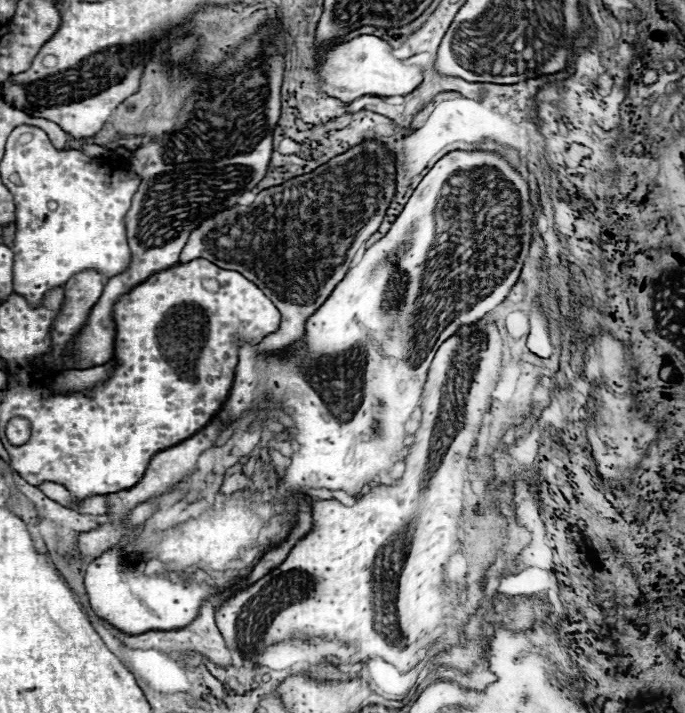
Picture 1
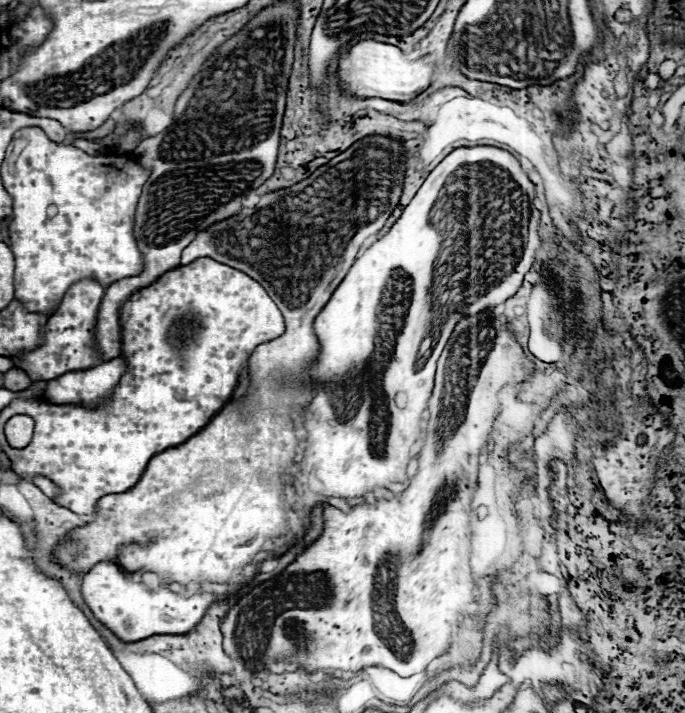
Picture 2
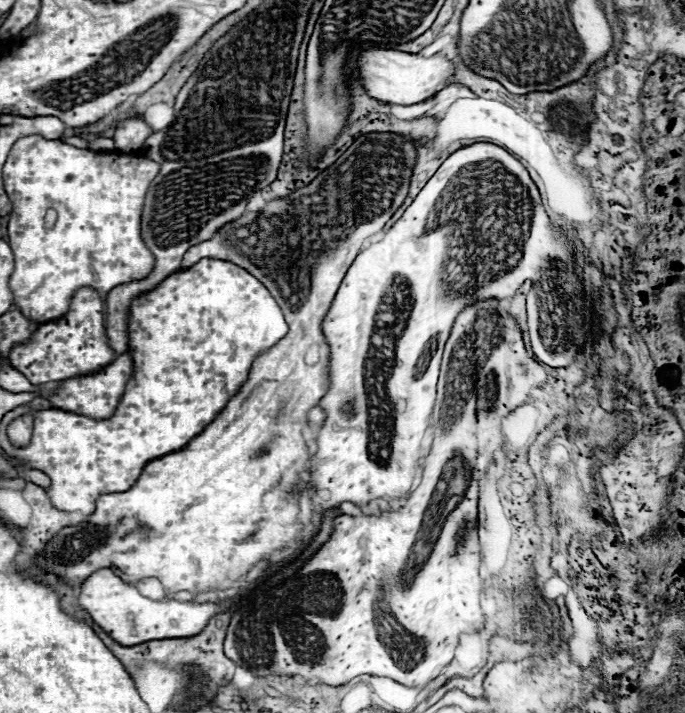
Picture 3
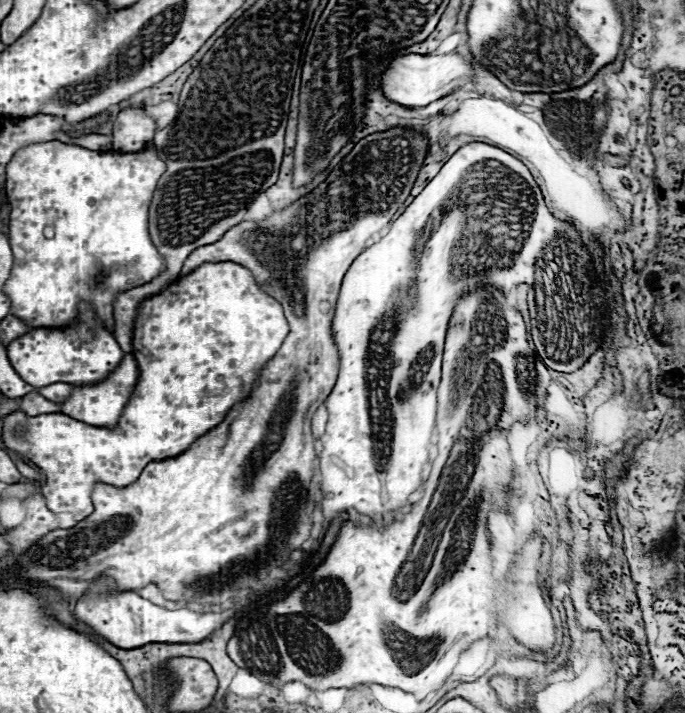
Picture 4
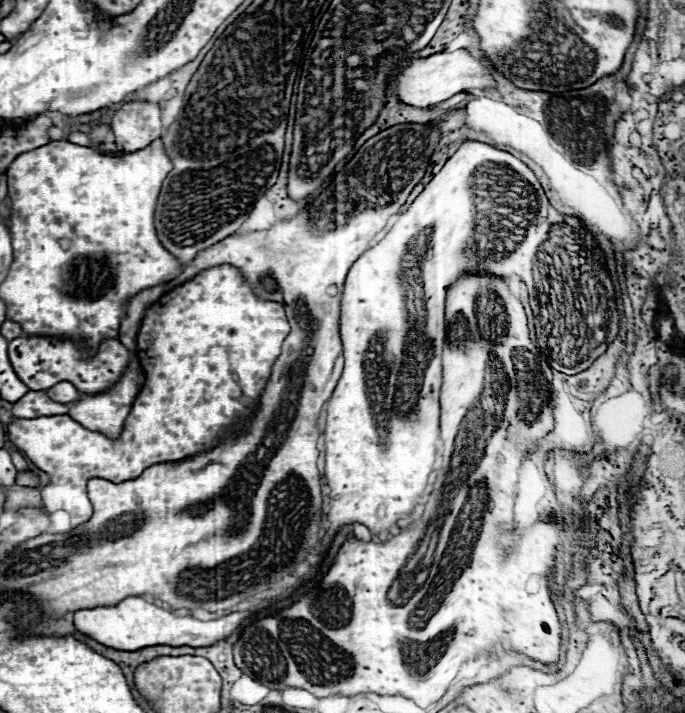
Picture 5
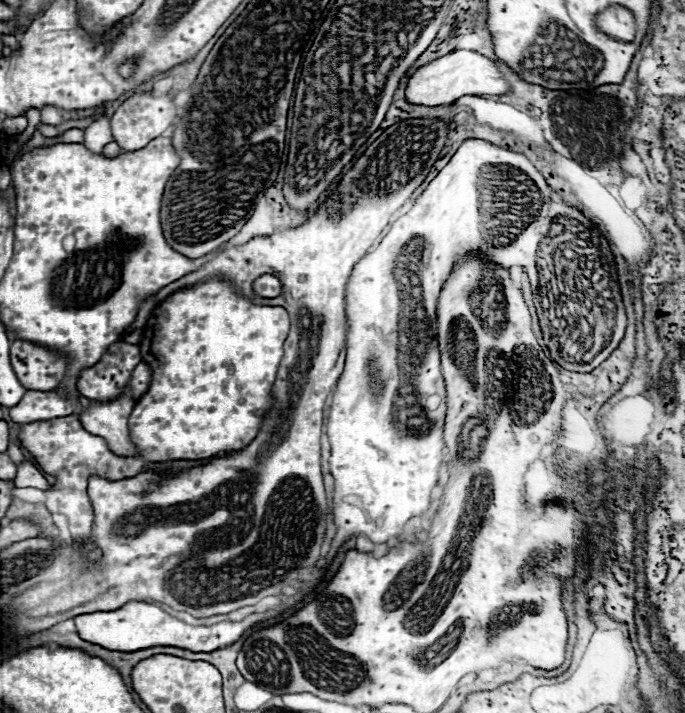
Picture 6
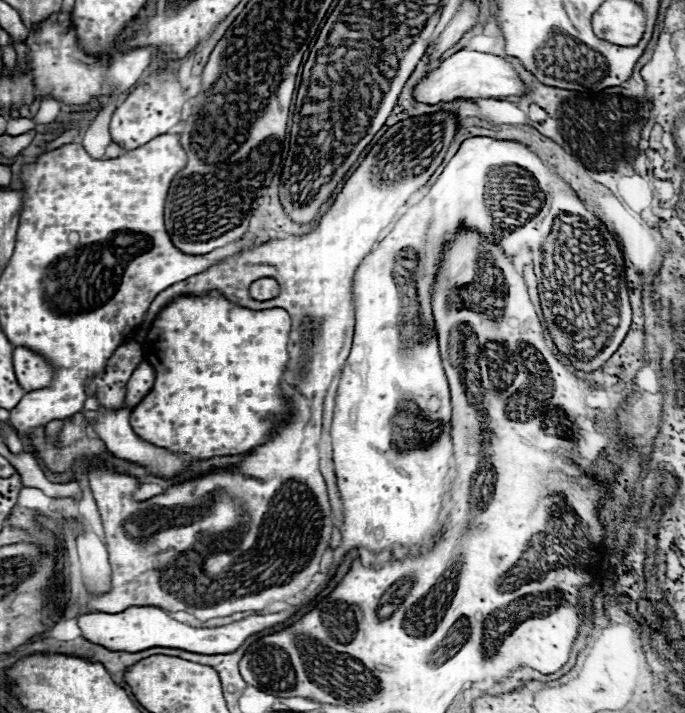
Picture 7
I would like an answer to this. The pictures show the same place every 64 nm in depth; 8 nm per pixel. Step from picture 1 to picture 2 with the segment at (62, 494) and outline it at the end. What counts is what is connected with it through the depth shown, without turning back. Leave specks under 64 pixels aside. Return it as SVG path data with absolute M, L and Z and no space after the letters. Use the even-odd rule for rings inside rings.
M34 476L34 484L48 496L48 498L56 498L60 494L60 488L52 482L52 480L46 480L44 476Z

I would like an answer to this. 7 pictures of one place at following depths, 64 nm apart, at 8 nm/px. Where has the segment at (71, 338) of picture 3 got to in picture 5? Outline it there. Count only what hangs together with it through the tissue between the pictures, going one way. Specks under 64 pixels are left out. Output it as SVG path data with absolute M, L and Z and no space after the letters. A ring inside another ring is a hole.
M20 336L8 344L8 356L18 372L18 378L30 390L48 390L54 384L66 380L72 382L78 392L102 392L122 376L126 364L136 358L136 352L126 350L118 340L102 340L98 350L90 354L86 348L72 340L60 340L50 336Z

